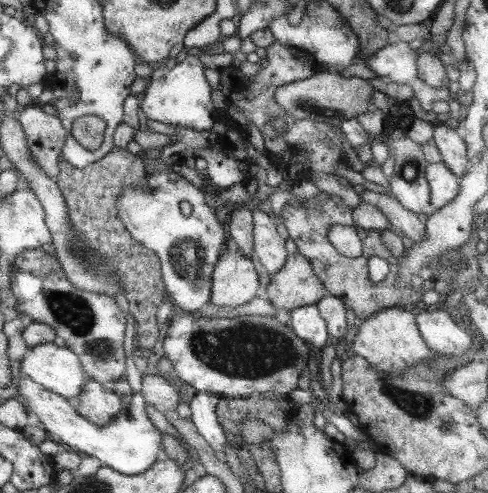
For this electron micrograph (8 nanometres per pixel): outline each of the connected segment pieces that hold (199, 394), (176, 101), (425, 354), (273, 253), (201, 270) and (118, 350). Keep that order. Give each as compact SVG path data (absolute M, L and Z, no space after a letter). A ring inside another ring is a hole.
M197 391L188 403L191 422L203 440L221 457L225 449L225 437L222 425L217 419L217 404L221 400L217 395L205 391Z
M186 55L182 62L169 70L162 65L158 66L146 79L145 90L140 95L141 116L165 125L187 127L196 131L207 130L212 127L211 114L215 110L210 98L211 91L198 58Z
M395 306L378 310L367 319L361 320L357 330L351 350L355 355L366 359L366 362L377 371L401 374L410 366L415 366L422 360L430 358L430 347L419 334L417 320L408 309L397 309Z
M252 205L251 210L254 225L254 261L261 271L273 275L281 270L289 254L286 251L283 238L275 231L276 224L256 206Z
M170 167L163 172L153 172L147 187L126 189L117 198L116 206L119 219L134 241L153 250L157 255L166 296L170 298L173 307L180 312L195 313L202 304L208 302L214 266L224 251L231 246L226 229L227 218L223 224L219 223L219 214L215 214L216 209L211 210L211 202L207 202L207 194L203 194L203 190L195 186L195 182L187 182L183 174L176 174ZM179 202L189 202L191 205L191 213L188 217L179 212Z
M40 248L25 249L16 254L9 275L10 291L17 299L17 305L14 306L16 314L25 314L32 323L49 326L64 340L65 347L78 355L82 369L88 377L102 383L115 380L123 374L125 316L115 304L115 299L109 295L75 288L66 279L55 256L44 253Z

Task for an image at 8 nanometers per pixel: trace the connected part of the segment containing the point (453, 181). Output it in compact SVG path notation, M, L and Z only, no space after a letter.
M441 161L427 163L426 182L430 186L431 206L435 210L451 202L459 192L458 177L453 175Z

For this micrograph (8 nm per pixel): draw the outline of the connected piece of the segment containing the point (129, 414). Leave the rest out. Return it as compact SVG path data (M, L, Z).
M18 374L15 382L19 396L25 400L25 407L37 416L43 424L44 430L49 432L52 439L61 447L70 449L80 455L87 455L97 460L119 474L138 475L145 473L161 457L162 437L149 422L145 414L144 400L140 393L132 395L132 401L117 413L117 416L108 422L107 426L97 426L88 419L84 419L74 410L71 402L62 395L45 390L39 383L33 382L25 375Z

